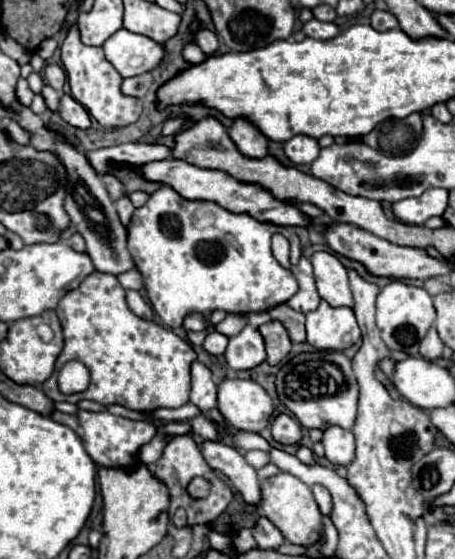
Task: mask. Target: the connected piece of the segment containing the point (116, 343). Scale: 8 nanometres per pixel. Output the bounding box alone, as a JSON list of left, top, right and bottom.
[43,272,197,412]

